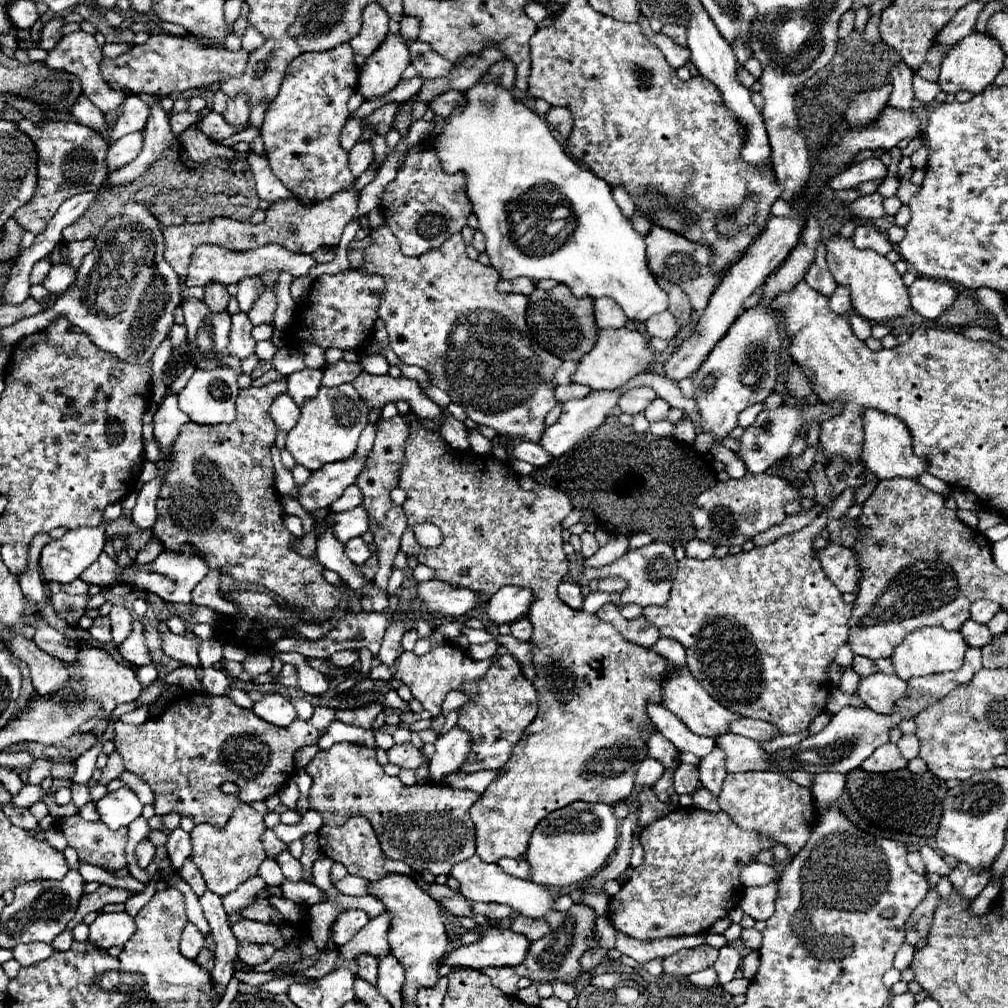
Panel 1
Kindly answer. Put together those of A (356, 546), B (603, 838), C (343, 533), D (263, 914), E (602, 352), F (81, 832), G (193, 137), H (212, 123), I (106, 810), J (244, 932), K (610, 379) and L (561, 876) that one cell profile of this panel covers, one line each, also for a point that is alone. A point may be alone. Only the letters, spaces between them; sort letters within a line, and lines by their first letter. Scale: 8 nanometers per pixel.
A
B L
C
D
E K
F
G
H
I
J

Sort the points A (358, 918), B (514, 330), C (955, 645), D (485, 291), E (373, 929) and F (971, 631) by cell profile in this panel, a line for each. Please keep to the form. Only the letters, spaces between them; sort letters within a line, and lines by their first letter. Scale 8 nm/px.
A
B D
C
E
F

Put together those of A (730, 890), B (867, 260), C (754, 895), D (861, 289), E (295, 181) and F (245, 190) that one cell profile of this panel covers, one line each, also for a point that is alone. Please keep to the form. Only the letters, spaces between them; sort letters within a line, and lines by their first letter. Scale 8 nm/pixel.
A
B D
C
E
F

